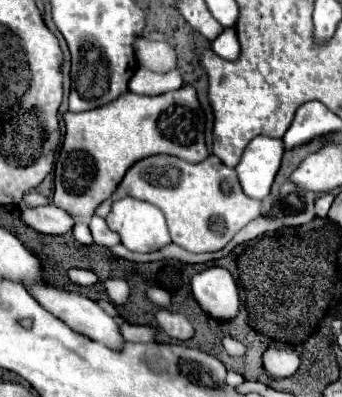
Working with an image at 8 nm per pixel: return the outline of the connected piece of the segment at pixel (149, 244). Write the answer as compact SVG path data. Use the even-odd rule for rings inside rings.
M134 197L116 201L106 223L120 235L122 245L136 253L152 253L170 243L168 227L160 209L136 201Z

